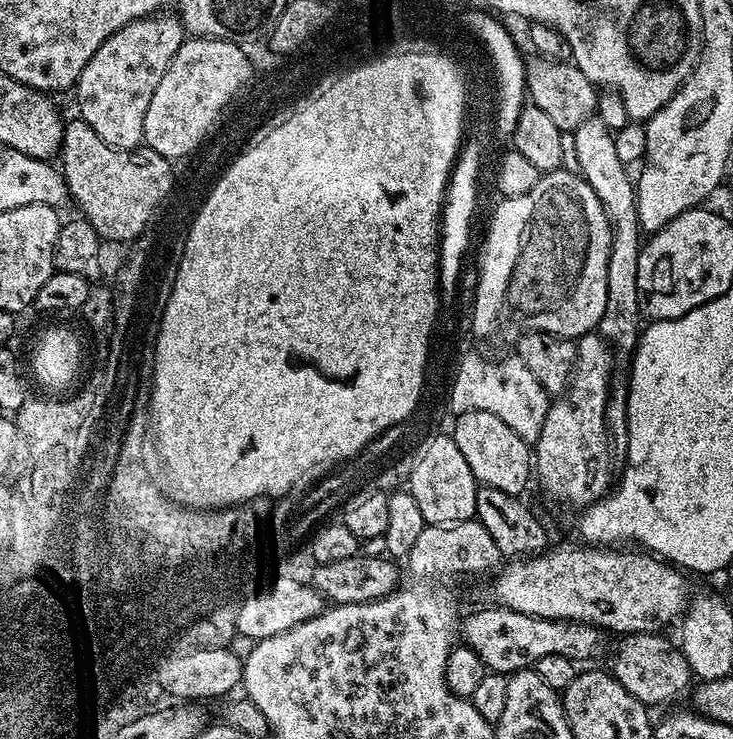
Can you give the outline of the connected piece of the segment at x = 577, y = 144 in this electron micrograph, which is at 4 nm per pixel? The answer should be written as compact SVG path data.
M598 119L582 122L571 133L570 148L576 151L575 167L579 175L584 177L590 190L598 194L598 202L602 202L606 218L612 223L610 262L606 262L606 310L602 310L598 331L617 353L631 354L636 350L636 341L642 331L642 313L638 302L638 258L642 247L642 229L636 213L633 177L628 177L629 169L618 158L613 129L608 129Z

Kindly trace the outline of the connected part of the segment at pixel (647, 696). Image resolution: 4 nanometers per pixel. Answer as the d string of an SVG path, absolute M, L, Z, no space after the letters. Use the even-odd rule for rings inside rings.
M633 632L621 640L624 641L617 646L616 657L610 665L612 677L626 686L626 690L644 705L653 706L652 704L664 704L667 700L676 700L684 691L687 693L693 687L694 677L684 653L673 641L671 644L664 634Z

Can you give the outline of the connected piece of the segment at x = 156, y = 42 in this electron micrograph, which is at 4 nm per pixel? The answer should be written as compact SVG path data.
M175 14L146 16L143 20L135 20L122 26L122 30L106 38L106 42L102 42L102 46L98 46L96 53L86 62L74 85L76 104L80 107L79 119L85 120L90 130L94 130L94 134L98 134L98 138L102 138L102 142L110 146L129 150L141 147L146 109L150 107L150 98L154 98L154 90L158 90L158 82L162 82L162 74L166 74L174 54L183 46L185 39L186 29L180 23L180 17Z

